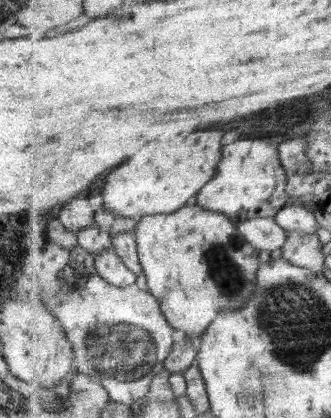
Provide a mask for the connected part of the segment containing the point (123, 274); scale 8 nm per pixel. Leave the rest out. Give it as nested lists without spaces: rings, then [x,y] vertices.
[[[114,247],[105,249],[94,257],[93,266],[97,274],[112,285],[126,287],[137,282],[137,275],[123,262]]]

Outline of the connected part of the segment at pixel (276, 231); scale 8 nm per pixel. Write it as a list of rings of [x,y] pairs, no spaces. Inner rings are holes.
[[[273,218],[247,219],[238,229],[251,245],[259,250],[277,250],[286,243],[288,232]]]

